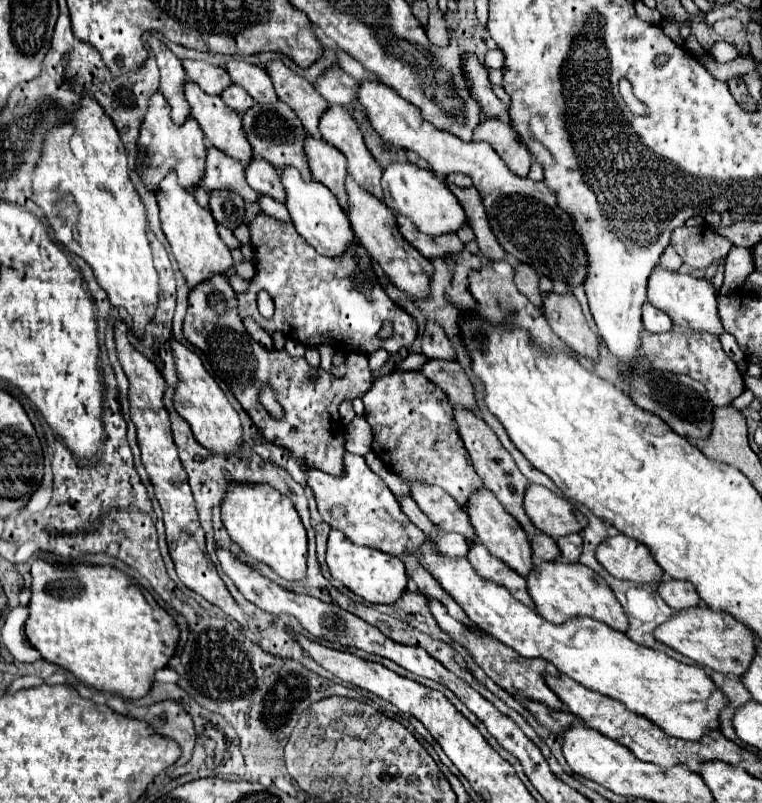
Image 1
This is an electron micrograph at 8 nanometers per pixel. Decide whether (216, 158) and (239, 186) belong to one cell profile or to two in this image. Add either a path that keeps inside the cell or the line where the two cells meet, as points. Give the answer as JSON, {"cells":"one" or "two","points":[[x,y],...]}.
{"cells":"one","points":[[224,164]]}

